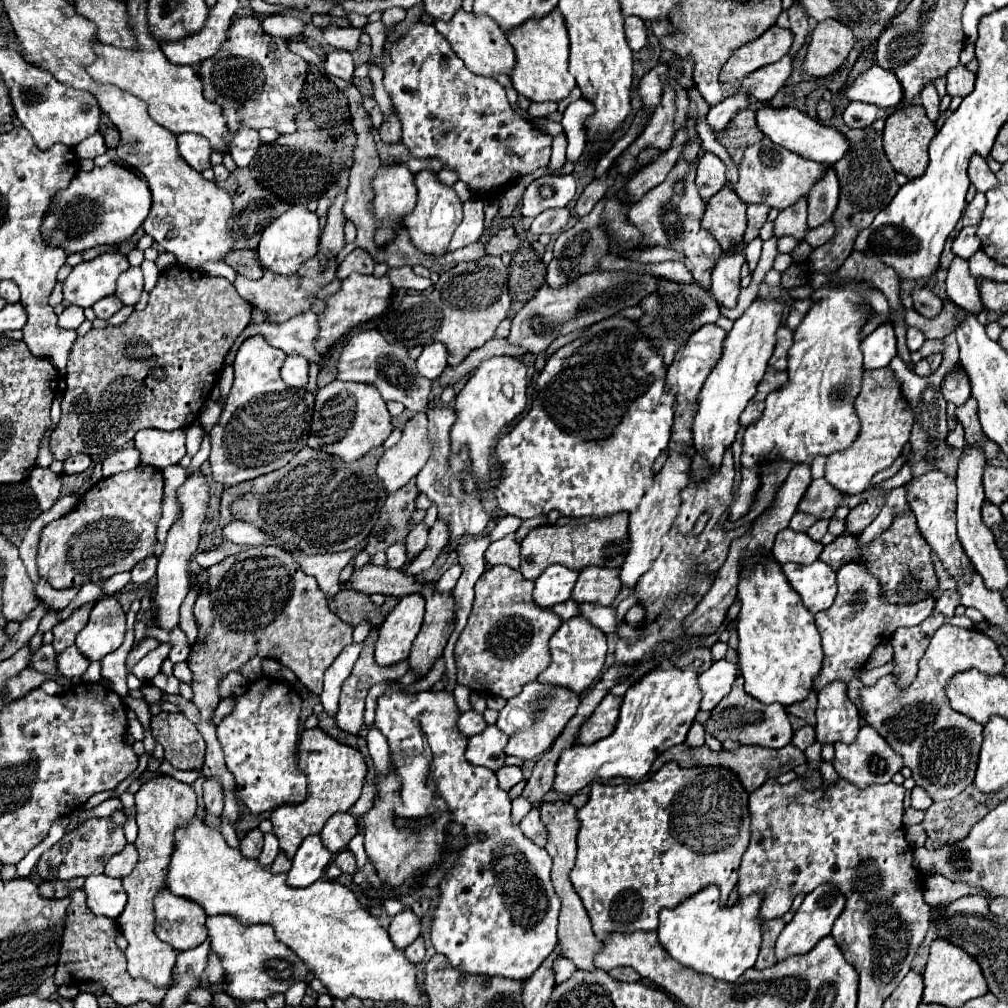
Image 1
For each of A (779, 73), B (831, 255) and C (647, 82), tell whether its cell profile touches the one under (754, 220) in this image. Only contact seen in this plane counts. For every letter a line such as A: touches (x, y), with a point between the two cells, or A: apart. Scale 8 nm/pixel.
A: apart
B: apart
C: apart

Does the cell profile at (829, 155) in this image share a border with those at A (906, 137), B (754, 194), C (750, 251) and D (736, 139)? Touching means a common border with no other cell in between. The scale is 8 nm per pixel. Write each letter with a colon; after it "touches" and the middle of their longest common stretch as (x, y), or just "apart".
A: apart
B: touches (796, 152)
C: apart
D: touches (757, 124)

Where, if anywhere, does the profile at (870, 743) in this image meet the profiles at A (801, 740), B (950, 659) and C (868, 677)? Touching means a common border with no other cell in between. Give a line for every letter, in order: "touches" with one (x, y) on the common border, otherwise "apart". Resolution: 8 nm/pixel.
A: apart
B: touches (887, 742)
C: apart

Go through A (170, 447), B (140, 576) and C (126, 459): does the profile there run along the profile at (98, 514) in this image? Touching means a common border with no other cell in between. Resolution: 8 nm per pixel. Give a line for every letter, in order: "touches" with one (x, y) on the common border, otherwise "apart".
A: touches (151, 466)
B: touches (141, 561)
C: touches (121, 472)

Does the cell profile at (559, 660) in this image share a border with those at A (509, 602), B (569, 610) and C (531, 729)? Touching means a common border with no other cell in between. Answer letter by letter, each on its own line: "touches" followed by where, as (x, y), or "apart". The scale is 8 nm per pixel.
A: touches (548, 651)
B: touches (570, 618)
C: touches (561, 686)

